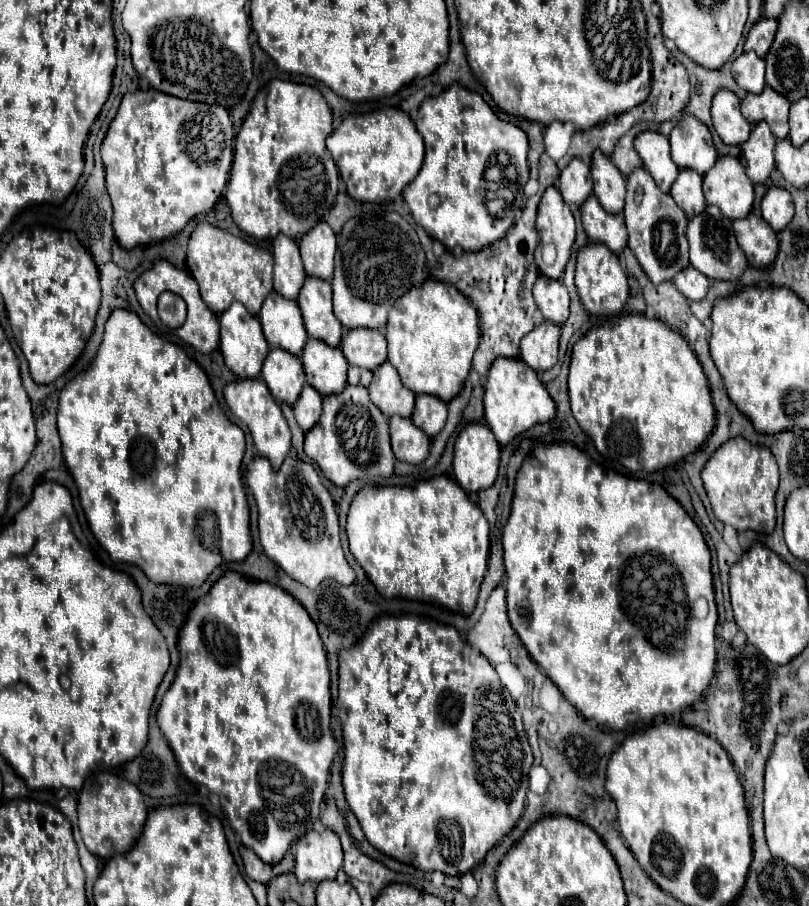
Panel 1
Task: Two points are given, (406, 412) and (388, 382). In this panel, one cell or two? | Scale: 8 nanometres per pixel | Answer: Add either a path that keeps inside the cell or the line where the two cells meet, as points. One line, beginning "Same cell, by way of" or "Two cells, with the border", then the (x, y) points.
Same cell, by way of (404, 410)

